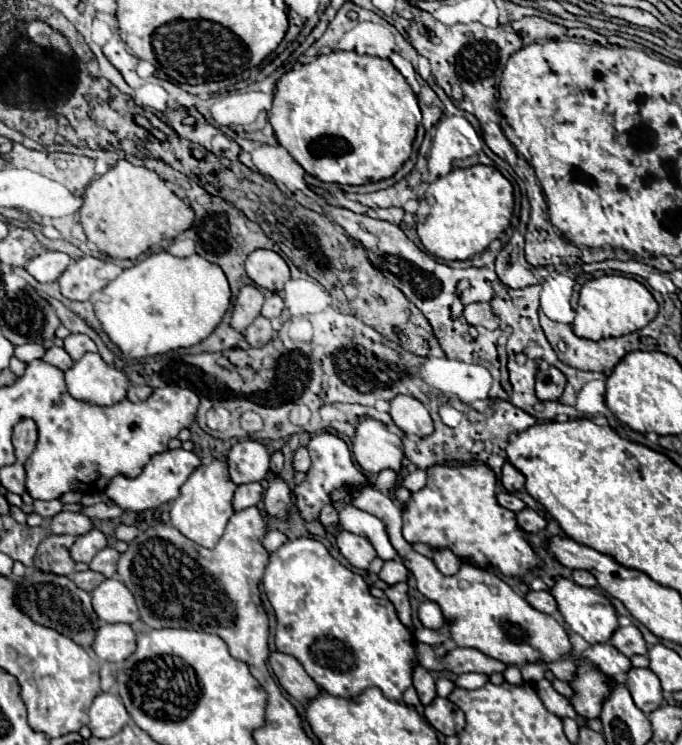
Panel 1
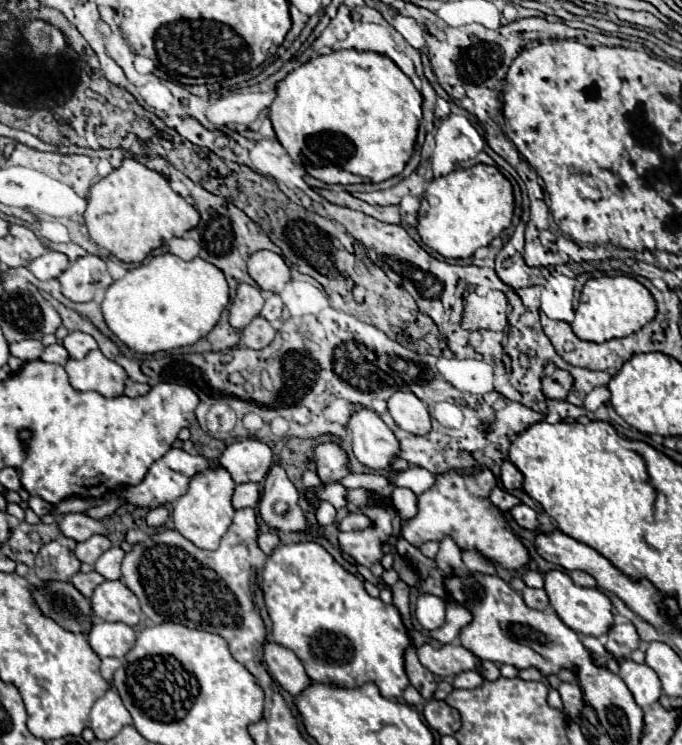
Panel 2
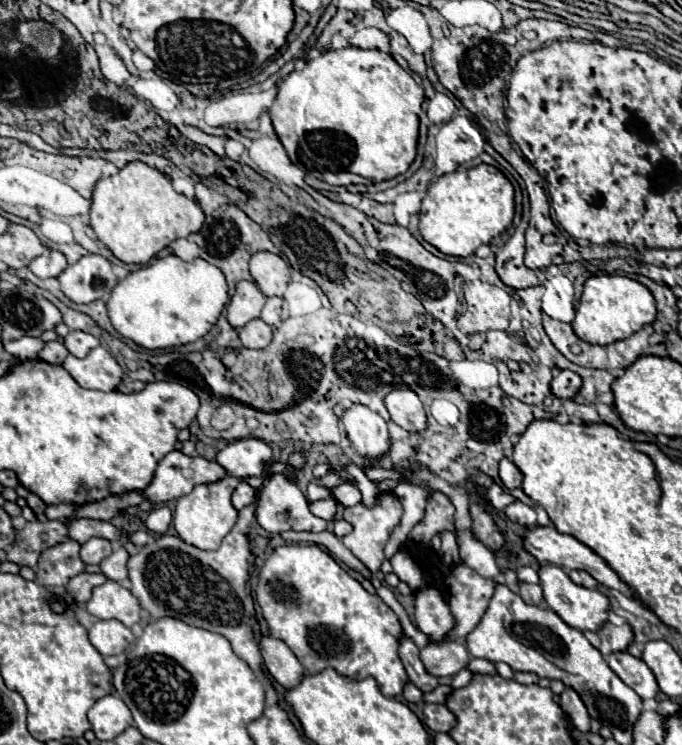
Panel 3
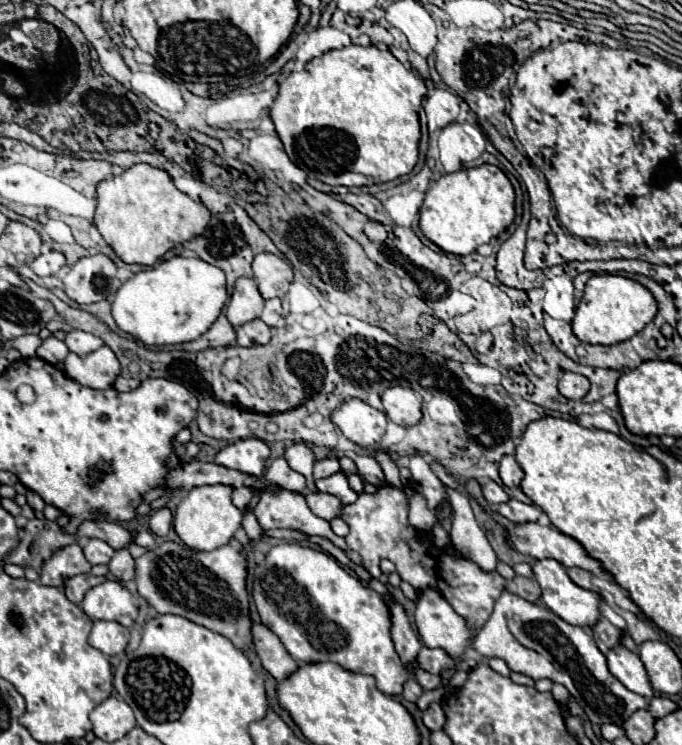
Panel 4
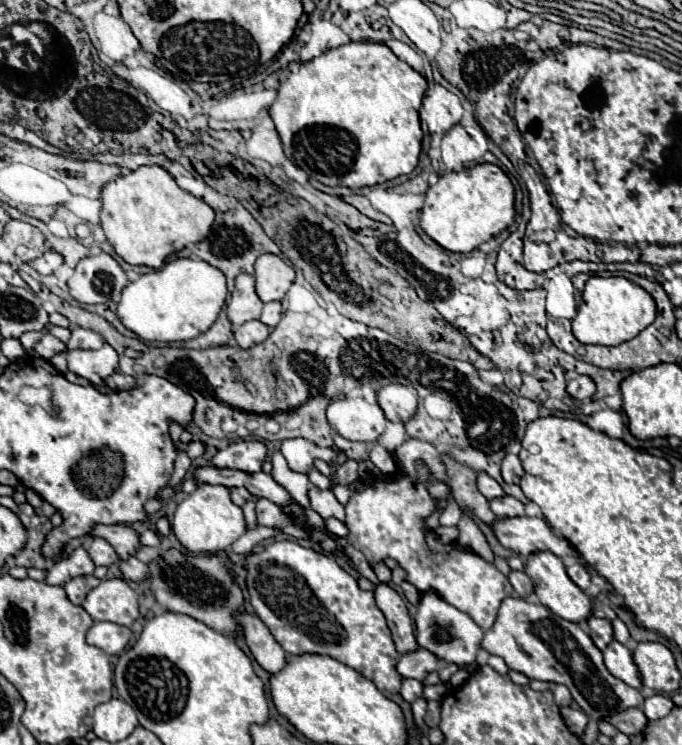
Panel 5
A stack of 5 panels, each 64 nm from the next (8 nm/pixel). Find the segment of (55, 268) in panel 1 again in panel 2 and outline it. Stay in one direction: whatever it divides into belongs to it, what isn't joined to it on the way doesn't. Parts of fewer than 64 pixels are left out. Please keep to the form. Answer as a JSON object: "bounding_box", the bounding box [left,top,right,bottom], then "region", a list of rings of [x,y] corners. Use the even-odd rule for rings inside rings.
{"bounding_box":[28,250,68,280],"region":[[[46,250],[42,256],[38,256],[28,264],[28,270],[38,280],[58,278],[64,272],[64,268],[68,268],[68,258],[62,252],[54,252],[54,250]]]}

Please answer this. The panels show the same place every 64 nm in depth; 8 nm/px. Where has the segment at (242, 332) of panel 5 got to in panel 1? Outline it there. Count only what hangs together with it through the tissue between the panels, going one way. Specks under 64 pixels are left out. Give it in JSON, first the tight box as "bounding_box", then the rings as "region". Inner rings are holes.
{"bounding_box":[244,316,274,348],"region":[[[258,316],[246,330],[244,330],[244,338],[252,348],[262,348],[266,346],[274,336],[274,328],[270,324],[268,318]]]}

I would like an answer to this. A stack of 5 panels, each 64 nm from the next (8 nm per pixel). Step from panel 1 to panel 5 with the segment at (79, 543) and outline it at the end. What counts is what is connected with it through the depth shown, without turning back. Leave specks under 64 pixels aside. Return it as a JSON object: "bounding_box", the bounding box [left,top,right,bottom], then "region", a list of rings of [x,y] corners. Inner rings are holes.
{"bounding_box":[88,536,118,566],"region":[[[98,536],[92,538],[92,542],[88,546],[88,554],[96,566],[112,566],[118,562],[116,550],[104,538],[98,538]]]}

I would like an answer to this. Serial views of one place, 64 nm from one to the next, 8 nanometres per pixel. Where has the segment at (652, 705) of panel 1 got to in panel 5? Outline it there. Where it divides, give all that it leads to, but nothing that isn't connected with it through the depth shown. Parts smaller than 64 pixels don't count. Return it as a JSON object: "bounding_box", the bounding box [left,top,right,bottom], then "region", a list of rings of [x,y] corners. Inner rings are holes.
{"bounding_box":[604,640,642,688],"region":[[[612,640],[612,644],[608,644],[608,648],[604,650],[604,664],[610,670],[610,674],[624,680],[628,686],[642,688],[642,680],[632,660],[632,652],[618,640]]]}

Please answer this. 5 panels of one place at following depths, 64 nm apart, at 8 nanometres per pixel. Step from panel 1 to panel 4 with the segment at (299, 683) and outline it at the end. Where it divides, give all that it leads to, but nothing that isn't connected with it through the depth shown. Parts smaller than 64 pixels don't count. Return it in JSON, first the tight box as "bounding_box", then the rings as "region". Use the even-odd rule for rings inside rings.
{"bounding_box":[252,624,296,680],"region":[[[252,624],[252,644],[262,666],[276,678],[282,680],[296,670],[296,660],[286,652],[282,642],[264,624]]]}

